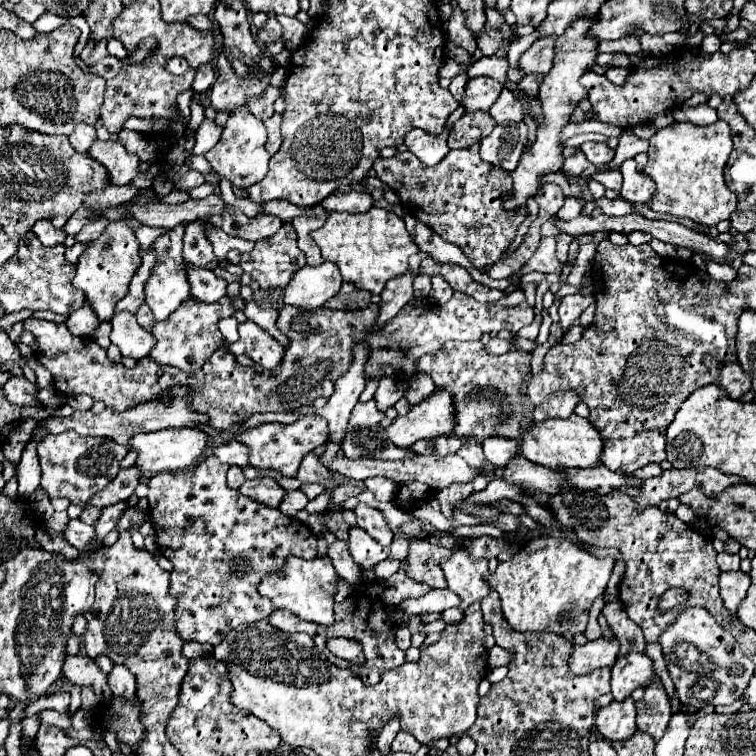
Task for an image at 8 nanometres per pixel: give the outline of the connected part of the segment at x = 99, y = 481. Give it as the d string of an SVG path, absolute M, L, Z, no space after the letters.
M62 432L46 436L36 446L36 454L42 468L40 486L48 492L48 496L50 498L62 496L68 498L72 504L84 508L86 498L94 496L98 490L106 486L106 482L114 480L114 476L118 474L118 464L128 454L128 450L104 438L82 438L80 434L74 432Z

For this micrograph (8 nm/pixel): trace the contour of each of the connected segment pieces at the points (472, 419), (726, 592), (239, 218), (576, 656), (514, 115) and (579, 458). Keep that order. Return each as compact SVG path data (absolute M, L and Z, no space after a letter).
M444 342L444 346L438 352L420 356L416 362L418 370L428 372L436 388L444 388L452 394L458 418L452 434L430 440L418 440L408 450L410 452L414 450L414 454L426 454L426 450L430 450L430 442L434 442L438 454L456 454L464 438L456 434L458 430L462 430L462 434L478 438L478 442L482 442L490 434L518 438L522 434L520 386L524 382L524 376L528 376L530 360L532 360L530 352L506 352L502 356L490 356L486 354L482 342Z
M742 570L720 574L720 596L730 612L736 612L738 602L746 596L748 586L750 586L750 576L744 574Z
M226 204L226 206L228 208L224 214L212 214L212 216L206 216L204 220L212 222L214 226L222 228L226 234L236 236L236 238L256 242L256 240L276 234L284 224L282 218L272 216L272 214L258 214L256 218L248 218L236 206L230 206L230 204Z
M600 638L594 642L586 642L584 646L574 646L574 654L570 656L570 670L574 674L588 674L596 668L612 668L618 658L620 644L614 638Z
M508 88L502 90L500 98L496 100L496 104L488 112L496 120L496 124L502 124L502 122L522 122L522 118L524 118L520 102L514 98L514 94Z
M570 414L568 418L550 418L542 422L530 422L530 428L522 434L520 452L538 462L542 466L562 466L562 468L590 468L600 460L602 438L598 438L598 430L590 428L588 418L578 414Z

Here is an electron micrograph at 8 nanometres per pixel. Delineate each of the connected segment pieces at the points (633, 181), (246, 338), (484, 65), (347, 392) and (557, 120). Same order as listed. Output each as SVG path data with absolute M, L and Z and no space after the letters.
M624 160L620 166L620 172L624 176L624 184L620 190L620 196L633 203L647 203L655 190L655 184L646 176L636 170L634 160Z
M250 320L240 324L240 340L230 344L228 350L232 354L250 356L256 364L260 364L264 370L270 370L270 372L276 366L280 366L284 356L284 348L268 332L264 332L258 324Z
M500 56L480 58L478 62L474 62L474 64L470 66L468 76L472 78L472 76L482 76L482 74L486 74L486 76L490 76L490 78L494 78L494 80L504 82L504 84L512 90L512 88L516 88L516 84L512 84L512 82L506 78L506 70L508 70L508 60L504 60L504 58L500 58Z
M364 340L356 342L352 346L350 370L334 382L334 394L328 398L328 404L320 409L315 408L313 405L301 407L291 411L291 413L302 416L314 413L324 416L328 420L328 424L330 424L330 436L328 438L332 442L340 444L342 438L346 436L346 426L348 426L352 408L356 406L356 402L358 402L358 398L360 398L360 394L364 390L364 384L366 384L364 366L366 366L368 356L370 356L368 344Z
M598 14L594 16L586 16L580 18L576 22L572 22L566 32L562 36L556 38L556 54L554 54L554 64L552 70L544 76L542 84L540 84L540 92L538 92L538 100L542 104L542 114L538 120L538 130L536 130L536 140L530 144L528 150L524 150L518 168L510 174L512 176L512 192L506 198L506 202L502 204L504 210L518 210L524 208L528 198L540 196L542 194L542 184L540 178L546 174L554 174L562 170L562 138L560 132L562 128L570 122L570 116L574 112L574 108L580 104L580 100L588 98L586 88L580 84L580 76L590 72L596 64L596 56L598 56L598 40L594 36L590 36L590 28L594 24Z

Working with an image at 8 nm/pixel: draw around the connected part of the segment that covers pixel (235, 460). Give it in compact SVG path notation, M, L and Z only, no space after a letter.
M232 440L228 444L220 444L214 448L214 454L220 458L220 462L230 464L230 466L240 466L244 468L248 464L248 450L240 442Z

